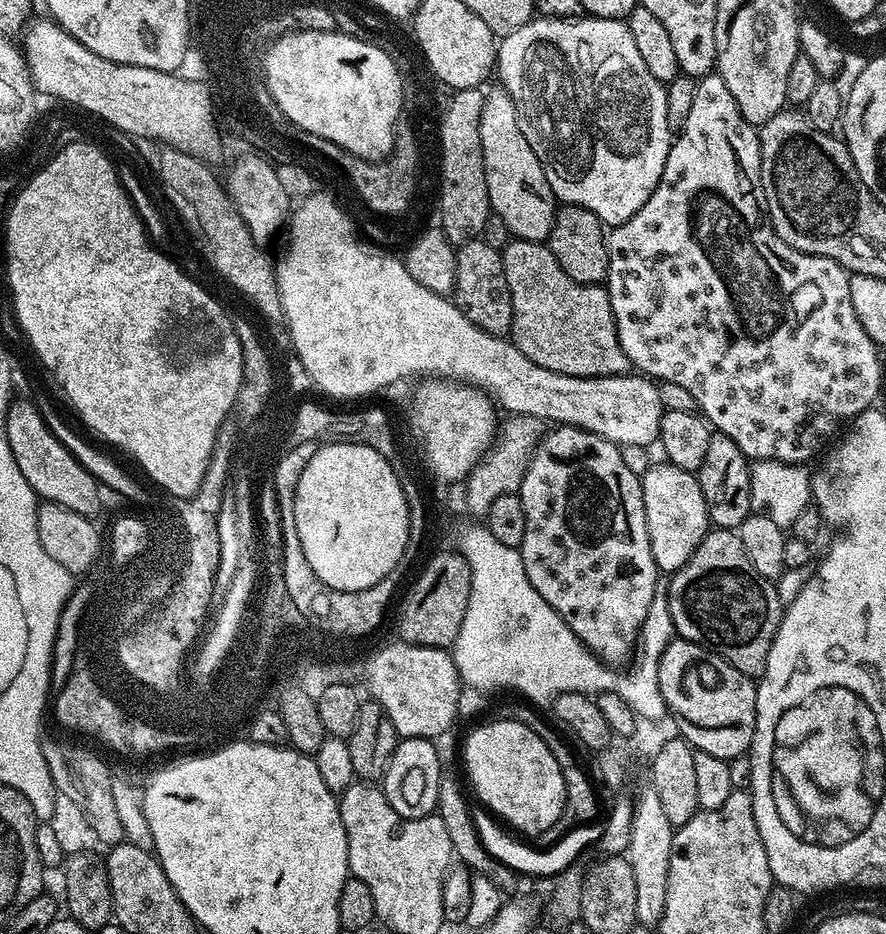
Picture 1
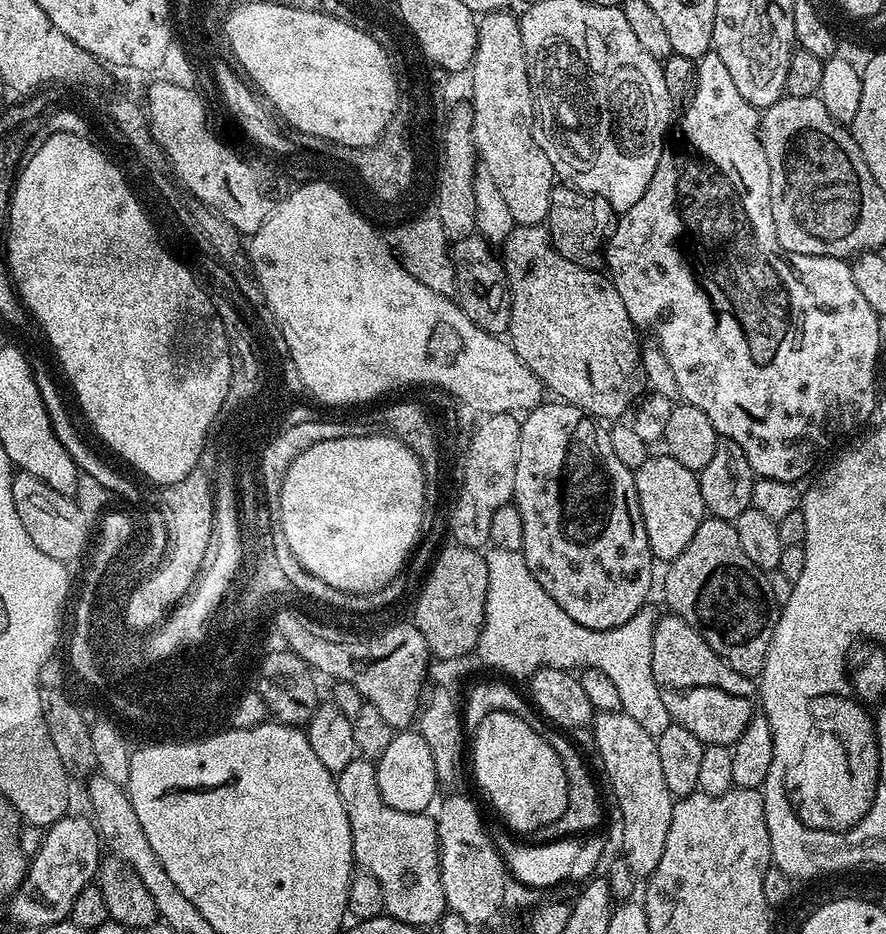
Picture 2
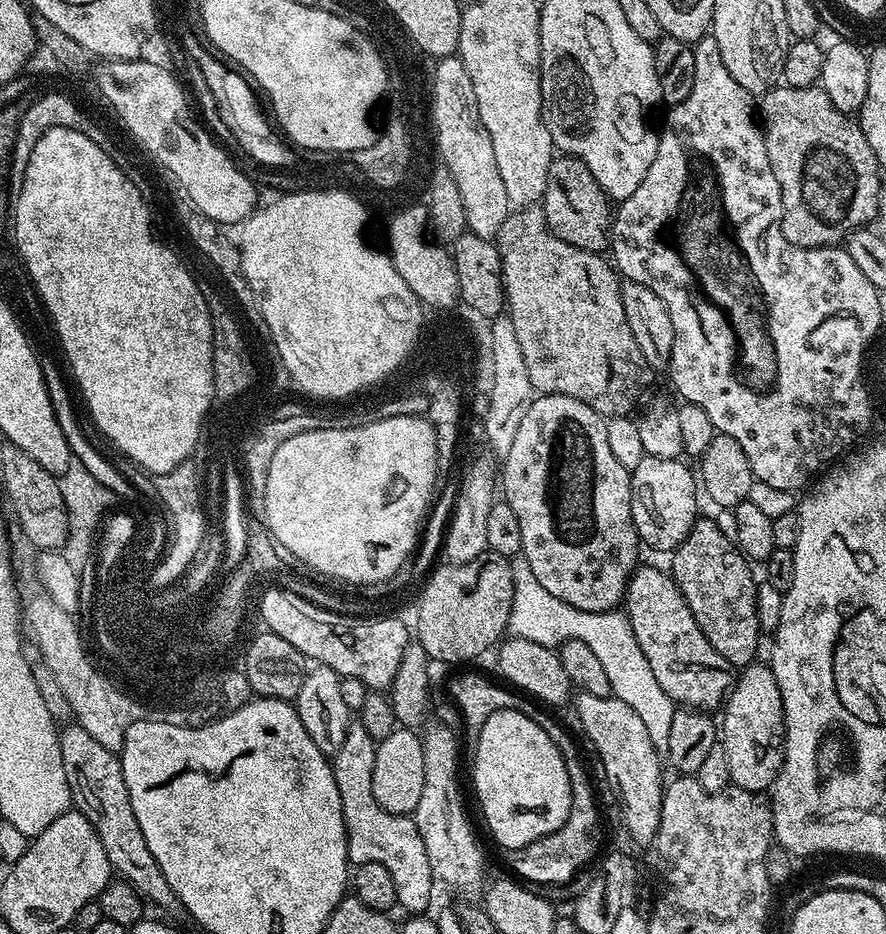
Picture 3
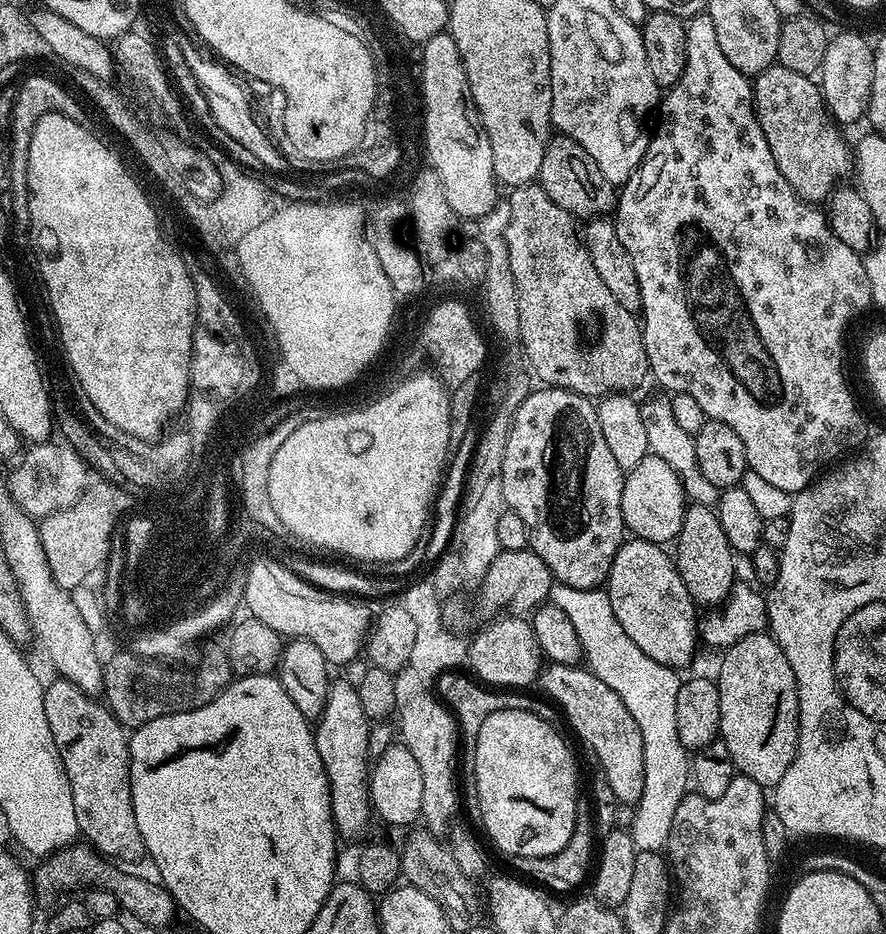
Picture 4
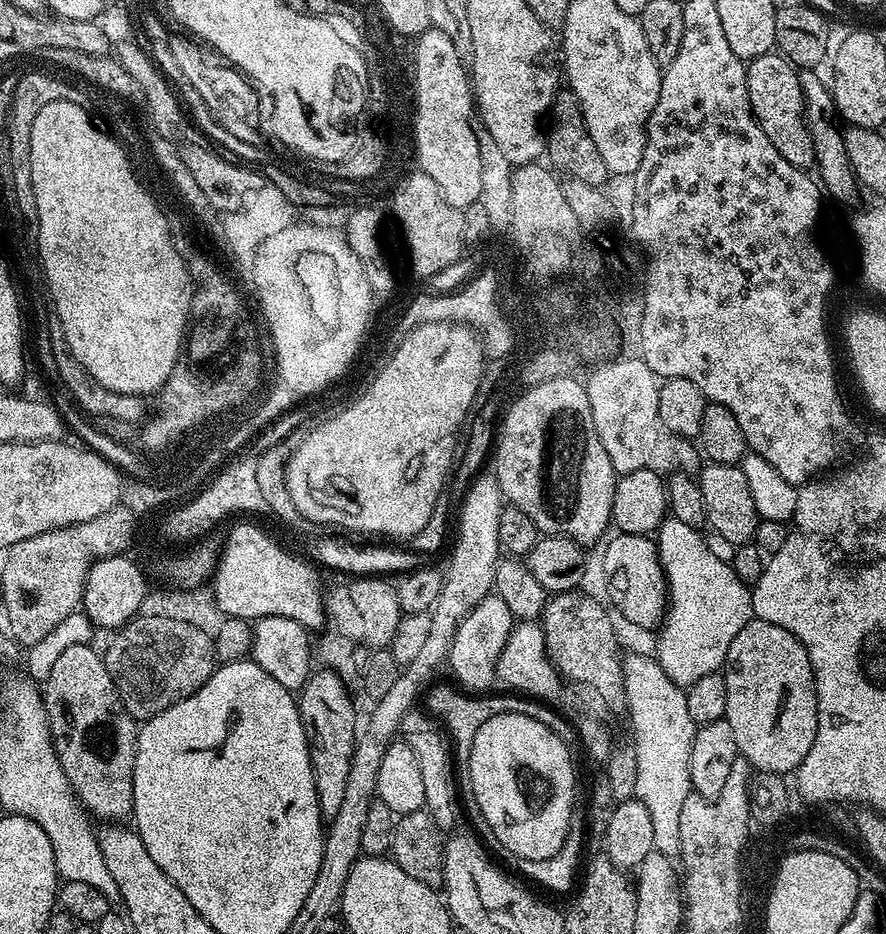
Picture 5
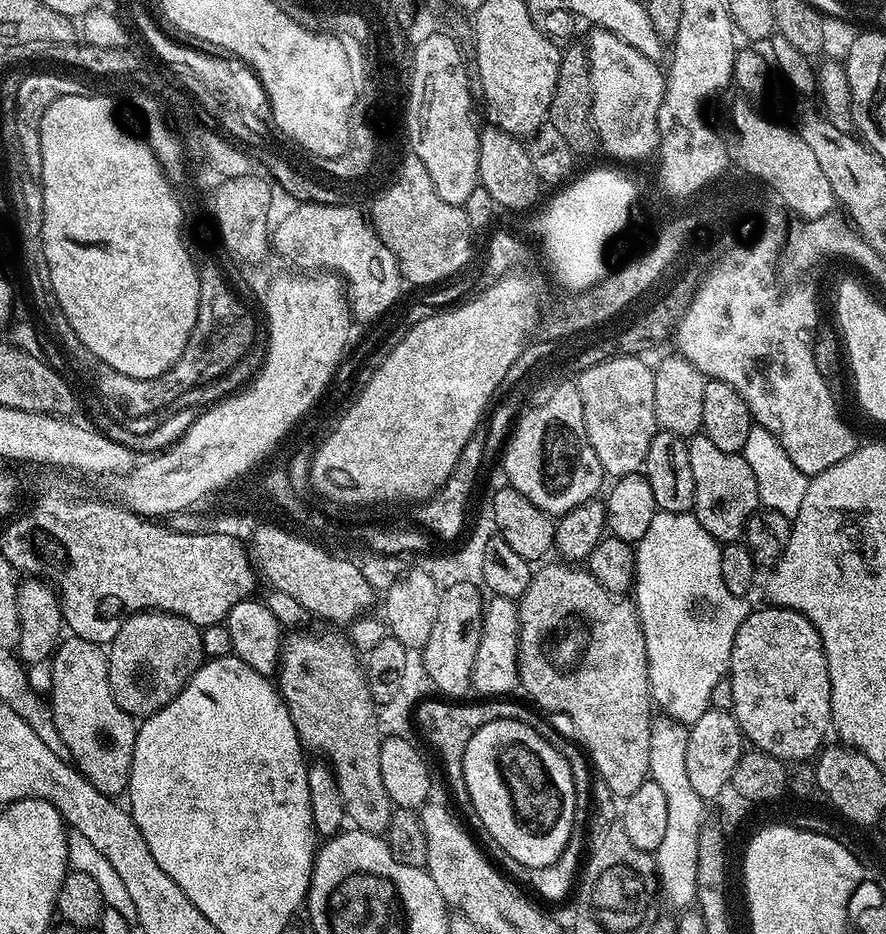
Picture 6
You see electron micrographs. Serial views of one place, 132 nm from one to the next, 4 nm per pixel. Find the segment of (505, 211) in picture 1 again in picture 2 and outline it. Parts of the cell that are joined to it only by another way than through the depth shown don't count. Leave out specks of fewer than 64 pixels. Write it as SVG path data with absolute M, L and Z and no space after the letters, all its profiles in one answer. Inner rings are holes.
M501 10L499 12L485 12L479 17L476 29L478 30L478 42L476 43L476 53L472 59L470 69L470 77L472 80L472 109L474 110L474 142L478 153L479 163L488 171L488 179L494 182L494 186L498 186L498 190L502 193L502 199L506 201L506 206L514 213L517 224L544 224L548 218L550 210L550 194L554 185L557 183L558 177L556 171L550 166L550 158L546 158L546 154L542 154L542 146L538 146L538 142L534 142L534 134L532 133L532 87L528 81L528 60L524 57L522 50L522 30L520 29L520 21L515 15L511 16L511 11Z

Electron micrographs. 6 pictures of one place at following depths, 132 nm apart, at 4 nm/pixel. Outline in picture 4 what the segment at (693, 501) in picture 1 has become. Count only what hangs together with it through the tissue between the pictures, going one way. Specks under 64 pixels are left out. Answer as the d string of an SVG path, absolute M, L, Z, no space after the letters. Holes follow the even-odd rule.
M649 454L625 475L622 486L622 518L625 529L635 539L661 546L671 545L682 530L685 507L683 482L665 459Z

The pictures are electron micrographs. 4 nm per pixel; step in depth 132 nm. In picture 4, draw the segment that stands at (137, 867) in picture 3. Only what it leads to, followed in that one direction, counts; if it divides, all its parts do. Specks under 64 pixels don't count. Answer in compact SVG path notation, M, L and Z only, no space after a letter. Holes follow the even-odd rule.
M56 678L56 681L50 683L44 689L44 709L46 710L46 722L50 722L50 734L54 734L54 742L58 746L58 754L64 763L64 772L68 775L70 790L74 794L74 814L78 818L78 826L81 833L86 837L87 843L101 856L112 862L124 862L120 860L144 860L146 853L144 843L142 842L142 830L138 830L138 822L134 818L134 802L132 801L132 787L130 786L130 758L128 757L129 733L123 724L116 721L116 715L109 710L99 699L96 701L95 695L82 691L74 682L63 678Z

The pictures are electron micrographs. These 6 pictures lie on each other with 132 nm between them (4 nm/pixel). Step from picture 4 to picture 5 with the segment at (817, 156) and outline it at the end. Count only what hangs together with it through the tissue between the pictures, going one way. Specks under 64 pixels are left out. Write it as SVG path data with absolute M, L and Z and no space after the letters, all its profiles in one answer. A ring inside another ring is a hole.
M775 51L762 54L747 61L746 90L750 106L758 126L774 142L774 150L786 158L786 162L797 166L808 166L813 163L812 141L808 139L808 127L804 121L804 95L800 85L799 71L789 60Z

